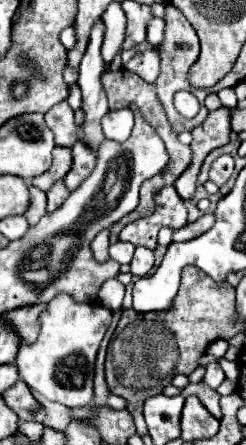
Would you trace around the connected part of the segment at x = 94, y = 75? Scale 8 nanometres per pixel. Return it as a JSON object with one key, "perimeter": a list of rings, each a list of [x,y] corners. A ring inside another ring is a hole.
{"perimeter":[[[99,18],[91,28],[89,46],[79,66],[79,88],[83,92],[83,112],[85,112],[81,136],[93,150],[97,150],[101,140],[105,140],[101,132],[101,118],[109,112],[107,96],[101,84],[101,74],[105,72],[101,44],[103,44],[103,20]]]}

